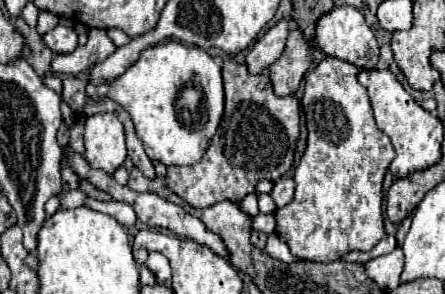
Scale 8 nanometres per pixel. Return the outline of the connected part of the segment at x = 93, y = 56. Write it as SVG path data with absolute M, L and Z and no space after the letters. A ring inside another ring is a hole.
M90 29L88 43L84 47L76 47L72 53L66 53L66 55L54 55L50 67L54 73L78 75L78 73L90 69L92 65L104 61L114 51L116 51L116 47L108 39L104 29Z

